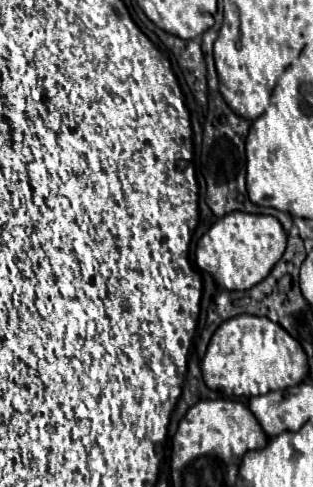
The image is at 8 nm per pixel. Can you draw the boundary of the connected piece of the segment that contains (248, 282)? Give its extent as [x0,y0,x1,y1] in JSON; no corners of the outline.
[195,211,287,291]

